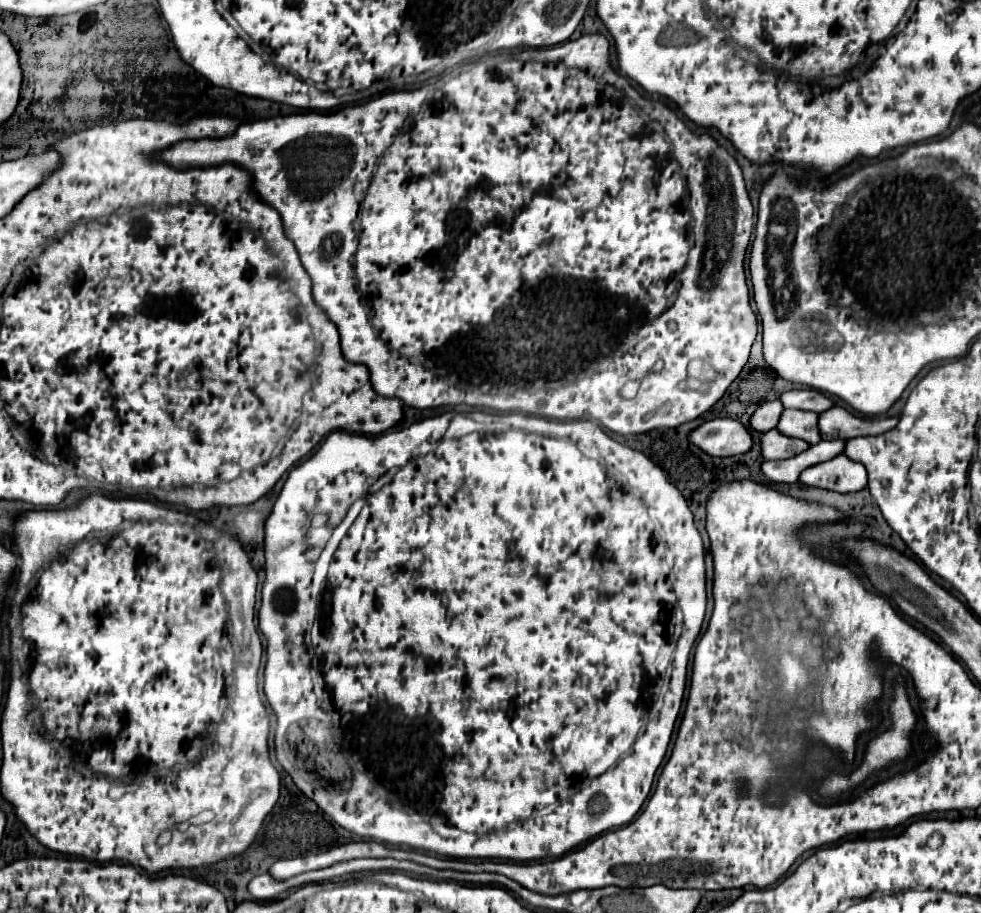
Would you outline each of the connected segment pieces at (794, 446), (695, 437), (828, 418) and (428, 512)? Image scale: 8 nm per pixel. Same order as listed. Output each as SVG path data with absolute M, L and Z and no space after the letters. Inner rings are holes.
M775 428L769 432L763 432L759 436L759 446L761 446L761 456L763 460L779 460L779 458L791 458L797 456L799 452L807 450L807 442L795 440L781 436Z
M715 418L703 422L687 434L687 442L709 456L735 456L751 448L751 432L733 418Z
M833 406L819 414L819 430L823 440L875 436L891 430L895 424L897 424L897 418L861 418L839 406Z
M471 406L470 412L454 411L446 432L445 428L447 428L447 414L425 418L421 422L411 424L409 428L391 430L391 432L383 432L377 436L351 434L351 432L341 432L341 430L331 432L311 458L307 458L303 464L299 464L297 468L289 472L289 478L285 480L285 486L281 494L277 496L273 512L265 522L265 558L267 558L265 574L267 576L263 582L263 604L259 608L259 630L269 642L269 666L265 664L263 690L265 690L265 698L273 714L277 716L277 732L275 732L277 760L291 774L293 782L299 786L299 790L307 798L315 800L317 806L325 814L329 814L339 826L343 826L345 830L357 836L363 836L375 842L385 842L391 846L409 846L409 848L439 854L439 834L433 828L455 826L457 830L479 834L481 840L473 844L471 850L463 850L463 848L455 850L455 852L471 852L471 854L451 854L449 858L487 858L489 856L489 858L499 858L499 860L513 860L513 862L559 858L567 854L569 850L589 842L591 838L597 838L599 834L611 828L629 824L651 792L655 772L667 754L671 734L675 728L675 720L681 708L685 680L687 680L689 654L699 636L701 622L705 617L707 597L703 540L695 528L693 514L687 506L687 500L667 480L663 470L657 468L653 460L643 452L625 447L622 443L613 440L609 435L617 432L603 428L595 420L587 420L587 418L553 420L549 416L523 414L523 412L499 412L491 408ZM321 512L327 514L327 522L319 528L313 528L311 522L315 514L321 514ZM326 583L327 612L323 612L319 620L315 620L315 628L319 628L319 632L331 632L331 636L319 636L319 640L311 644L317 656L317 664L313 672L313 660L305 656L307 648L303 640L307 626L309 626L309 612L307 612L307 604L311 600L309 588L313 587L313 590L319 594L321 590L324 590ZM668 678L671 678L671 684L669 684L669 692L665 694L665 706L659 712L657 720L647 722L649 710L655 704L663 682ZM325 716L333 718L335 722L333 726L343 728L343 748L351 750L349 764L353 770L353 778L351 778L351 788L343 792L341 790L331 792L327 788L317 788L313 782L309 782L309 778L301 774L295 760L291 760L291 746L287 742L289 726L299 720L309 720L309 718L319 720Z

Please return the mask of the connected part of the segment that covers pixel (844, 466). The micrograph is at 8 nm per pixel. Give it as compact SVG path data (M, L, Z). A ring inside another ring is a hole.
M841 454L805 468L799 476L799 482L805 486L825 488L841 494L857 492L867 486L867 470L863 464L853 462Z

